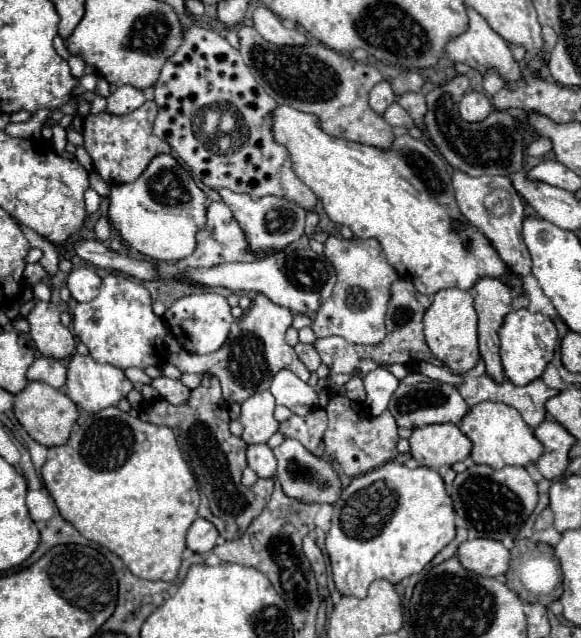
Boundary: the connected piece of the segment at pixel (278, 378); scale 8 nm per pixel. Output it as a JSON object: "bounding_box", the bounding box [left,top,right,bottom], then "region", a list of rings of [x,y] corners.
{"bounding_box":[270,369,322,415],"region":[[[282,369],[274,375],[270,393],[274,395],[278,405],[288,407],[296,415],[306,415],[310,409],[318,405],[318,393],[322,391],[322,385],[310,387],[308,383],[302,383],[292,371]]]}

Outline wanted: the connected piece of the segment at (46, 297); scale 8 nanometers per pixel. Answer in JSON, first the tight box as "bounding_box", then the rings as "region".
{"bounding_box":[31,282,51,301],"region":[[[43,282],[35,283],[31,286],[32,293],[37,300],[50,301],[51,289]]]}

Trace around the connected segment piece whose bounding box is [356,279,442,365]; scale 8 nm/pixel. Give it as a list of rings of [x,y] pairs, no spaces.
[[[398,279],[392,283],[392,295],[388,301],[388,311],[386,311],[386,339],[378,345],[356,345],[356,353],[360,359],[374,359],[380,365],[390,365],[390,363],[402,363],[402,365],[414,365],[420,361],[430,361],[434,365],[442,365],[438,359],[432,357],[426,341],[424,341],[424,333],[422,333],[422,315],[424,311],[430,307],[430,297],[422,295],[416,291],[416,287],[406,281],[406,279]]]

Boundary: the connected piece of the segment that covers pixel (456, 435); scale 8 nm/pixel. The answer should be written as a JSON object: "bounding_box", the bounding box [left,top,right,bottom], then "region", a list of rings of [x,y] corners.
{"bounding_box":[410,425,472,467],"region":[[[424,425],[412,429],[410,435],[410,453],[424,467],[444,467],[454,465],[456,461],[466,461],[472,449],[470,439],[458,429],[458,425]]]}

